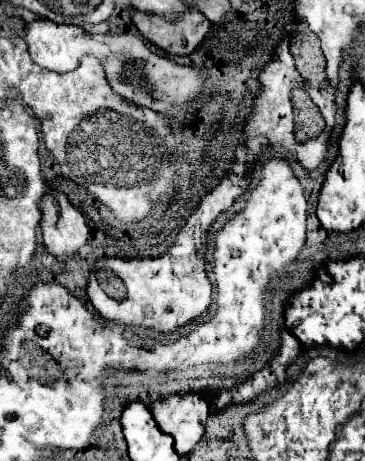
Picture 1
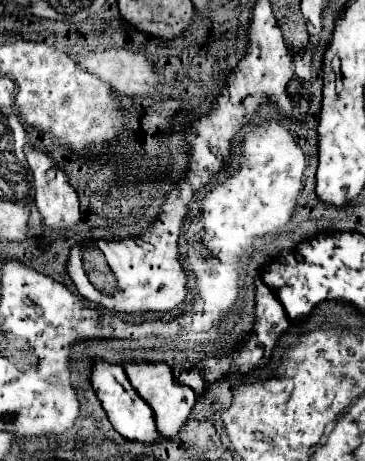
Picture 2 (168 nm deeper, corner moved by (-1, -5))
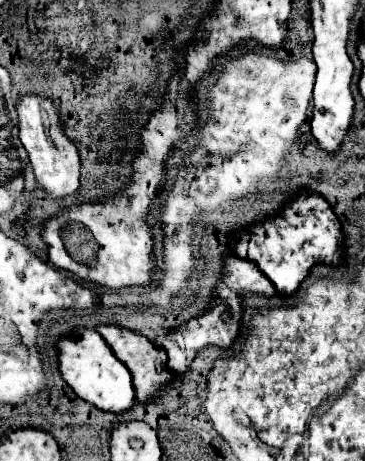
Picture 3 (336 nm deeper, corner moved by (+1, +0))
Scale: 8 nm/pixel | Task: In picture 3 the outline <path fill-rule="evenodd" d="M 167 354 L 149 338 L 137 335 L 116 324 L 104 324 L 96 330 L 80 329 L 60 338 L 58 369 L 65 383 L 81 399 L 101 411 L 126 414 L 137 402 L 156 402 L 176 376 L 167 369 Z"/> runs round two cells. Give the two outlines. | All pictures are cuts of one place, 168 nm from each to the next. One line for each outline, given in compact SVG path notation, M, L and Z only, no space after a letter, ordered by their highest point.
M104 324L97 327L97 332L109 344L118 361L122 361L125 367L129 369L132 375L133 387L135 387L137 402L148 404L156 402L160 396L171 384L176 382L176 376L167 369L167 354L163 348L158 347L149 338L143 335L137 335L127 329L116 327L116 324Z
M80 329L62 336L58 343L58 369L74 393L101 411L124 415L137 404L131 372L115 358L97 330Z

